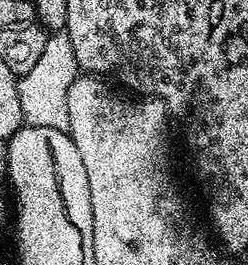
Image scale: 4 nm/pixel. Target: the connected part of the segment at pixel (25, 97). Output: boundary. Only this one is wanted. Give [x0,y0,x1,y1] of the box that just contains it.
[16,32,81,130]

